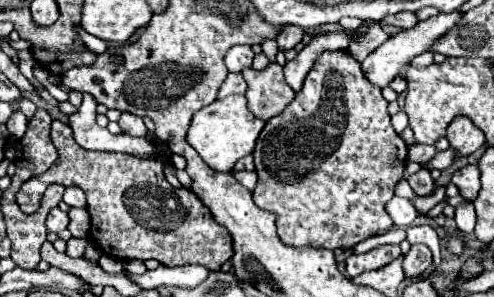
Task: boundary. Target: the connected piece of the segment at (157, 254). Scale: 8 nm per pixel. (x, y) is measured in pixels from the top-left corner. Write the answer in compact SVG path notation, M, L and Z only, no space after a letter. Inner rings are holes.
M54 120L52 122L52 142L58 148L58 162L48 172L40 176L32 176L28 182L22 184L18 190L18 206L22 212L32 214L40 208L42 192L50 184L62 184L62 186L78 186L84 190L88 200L88 214L90 214L90 242L94 242L104 254L122 258L122 260L148 260L154 258L164 266L186 266L186 264L202 264L210 270L220 270L222 264L226 264L232 254L232 238L226 228L222 228L214 216L210 216L210 210L194 196L188 188L174 188L164 178L164 164L158 158L138 158L132 154L120 154L120 152L90 152L76 144L72 130L68 124Z

